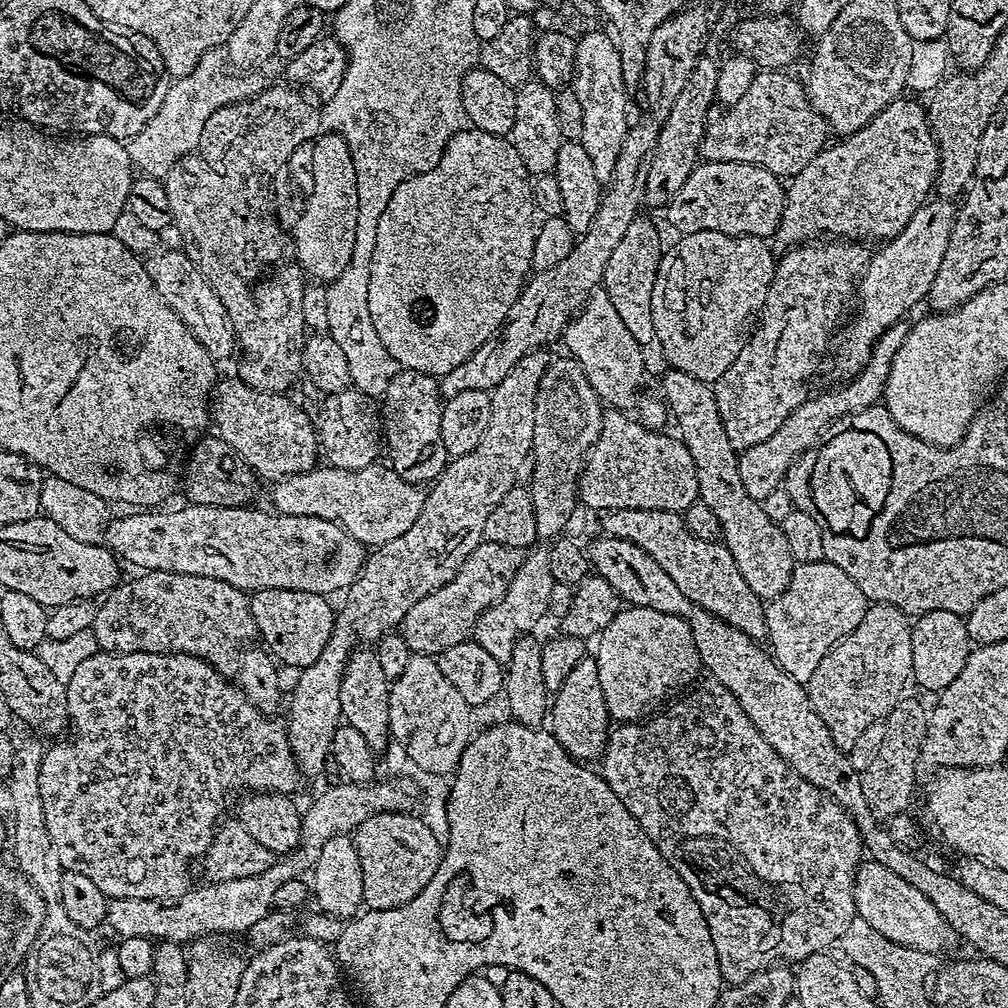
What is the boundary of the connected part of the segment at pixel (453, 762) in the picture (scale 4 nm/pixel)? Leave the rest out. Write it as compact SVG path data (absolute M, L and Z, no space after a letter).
M413 655L406 670L389 687L389 730L391 739L401 744L430 774L447 777L455 773L458 762L474 735L472 728L473 709L450 686L450 681L438 670L431 655Z

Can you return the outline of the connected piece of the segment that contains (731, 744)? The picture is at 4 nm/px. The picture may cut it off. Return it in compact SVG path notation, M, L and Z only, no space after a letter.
M711 678L702 680L689 687L681 695L685 695L681 700L673 699L665 712L657 711L639 722L617 723L608 733L608 744L604 747L602 757L602 775L610 790L618 794L618 802L622 802L626 810L630 810L634 822L638 822L646 838L654 842L658 854L662 854L662 858L666 858L666 862L675 870L678 878L682 878L682 882L690 886L690 894L694 894L694 902L698 902L702 918L710 930L714 954L718 954L720 979L725 985L735 986L746 982L746 978L750 978L756 972L773 967L777 962L802 961L810 954L831 949L831 944L835 945L839 941L846 926L850 926L850 922L857 919L854 906L854 878L865 851L858 826L854 826L848 811L818 786L806 782L798 773L793 772L792 767L774 750L774 746L770 746L770 742L766 742L762 734L758 734L754 722L746 718L742 706L738 706L738 698L734 698L734 694L726 690L726 686Z

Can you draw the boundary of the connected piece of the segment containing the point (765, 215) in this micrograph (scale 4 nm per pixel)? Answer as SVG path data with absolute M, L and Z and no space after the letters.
M697 163L678 194L666 206L669 222L681 235L716 232L727 236L756 236L769 239L780 224L786 188L781 177L750 163Z

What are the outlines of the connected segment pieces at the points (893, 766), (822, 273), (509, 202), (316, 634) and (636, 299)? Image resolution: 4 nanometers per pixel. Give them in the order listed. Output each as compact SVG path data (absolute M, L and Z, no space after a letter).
M902 698L890 710L890 714L885 716L882 723L884 733L882 734L882 746L878 746L878 754L874 754L874 758L870 762L870 766L866 766L866 770L860 777L862 782L862 795L866 798L866 806L870 806L870 810L881 822L887 822L894 818L894 814L902 814L908 812L910 806L908 803L912 800L912 791L916 788L916 763L921 763L922 742L926 738L926 726L928 725L927 707L923 708L916 700L908 700Z
M816 238L787 249L777 259L776 273L752 335L738 358L730 362L730 370L714 382L718 414L722 414L730 446L743 450L766 442L783 428L798 406L809 400L808 383L824 355L829 355L834 337L853 307L860 275L868 265L869 249L860 244L852 238Z
M471 126L454 134L454 138L450 138L434 170L426 170L422 174L411 176L398 186L398 190L394 190L394 198L390 198L390 202L386 205L386 214L382 214L378 226L378 242L374 246L370 266L368 305L370 322L374 322L378 330L378 338L382 338L382 346L386 346L386 350L400 368L418 370L437 378L450 374L454 366L466 362L466 358L470 358L470 354L474 354L474 350L478 350L478 346L482 346L486 338L490 338L504 325L505 318L510 314L510 306L514 306L514 302L520 297L520 290L533 269L532 255L536 228L534 220L532 224L532 216L534 217L534 209L530 175L521 159L516 156L515 150L510 147L509 141L494 134L486 134Z
M263 588L253 592L250 596L250 610L256 636L264 639L263 647L271 652L281 665L299 669L310 666L321 656L322 650L326 650L326 642L330 642L330 634L334 630L336 612L328 602L328 596L302 590Z
M638 216L630 222L622 241L610 254L602 281L603 291L610 298L614 310L621 315L626 330L630 331L634 340L641 346L651 345L655 341L656 331L653 322L653 288L660 269L660 260L664 253L664 245L657 228L645 216Z

